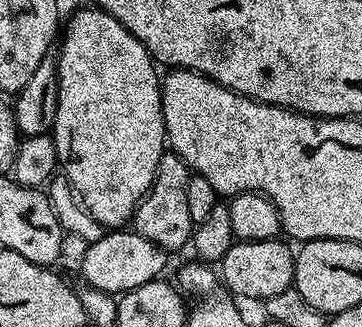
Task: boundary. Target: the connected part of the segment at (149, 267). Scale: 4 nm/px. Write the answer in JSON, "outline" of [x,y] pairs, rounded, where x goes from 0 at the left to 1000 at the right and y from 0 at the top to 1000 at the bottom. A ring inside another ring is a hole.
{"outline":[[[296,703],[271,740],[238,749],[229,771],[227,865],[265,878],[268,887],[309,899],[337,899],[401,875],[401,862],[442,853],[461,820],[467,777],[445,752],[390,728],[367,703]]]}

